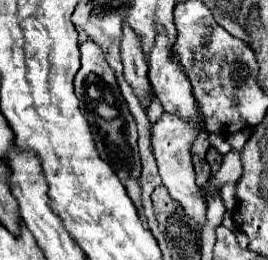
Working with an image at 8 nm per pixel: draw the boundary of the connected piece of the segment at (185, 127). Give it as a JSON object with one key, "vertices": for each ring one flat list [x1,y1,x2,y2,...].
{"vertices":[[163,112,161,120,151,128,151,144,157,158,157,168,161,170,161,179,171,197,179,202,186,214,193,218,201,228,206,224,207,202,203,200,201,188,195,184,195,170,191,164,191,144,195,142,193,122,177,118,177,114]]}

